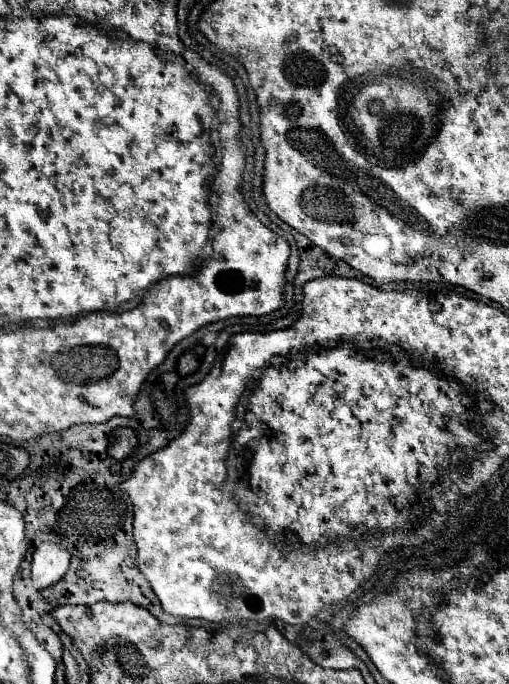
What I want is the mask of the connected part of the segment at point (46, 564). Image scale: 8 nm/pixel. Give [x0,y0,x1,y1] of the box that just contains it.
[31,542,69,590]

